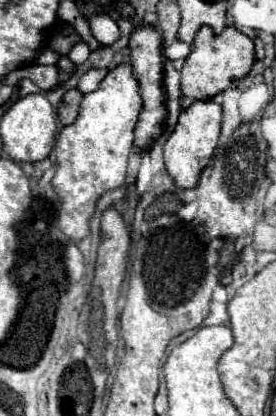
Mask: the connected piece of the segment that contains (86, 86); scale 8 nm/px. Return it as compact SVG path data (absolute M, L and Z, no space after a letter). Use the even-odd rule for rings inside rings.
M92 68L92 70L88 70L88 72L80 78L80 82L78 82L78 90L80 90L82 94L94 92L94 90L98 88L98 84L106 78L106 74L108 74L106 68Z

